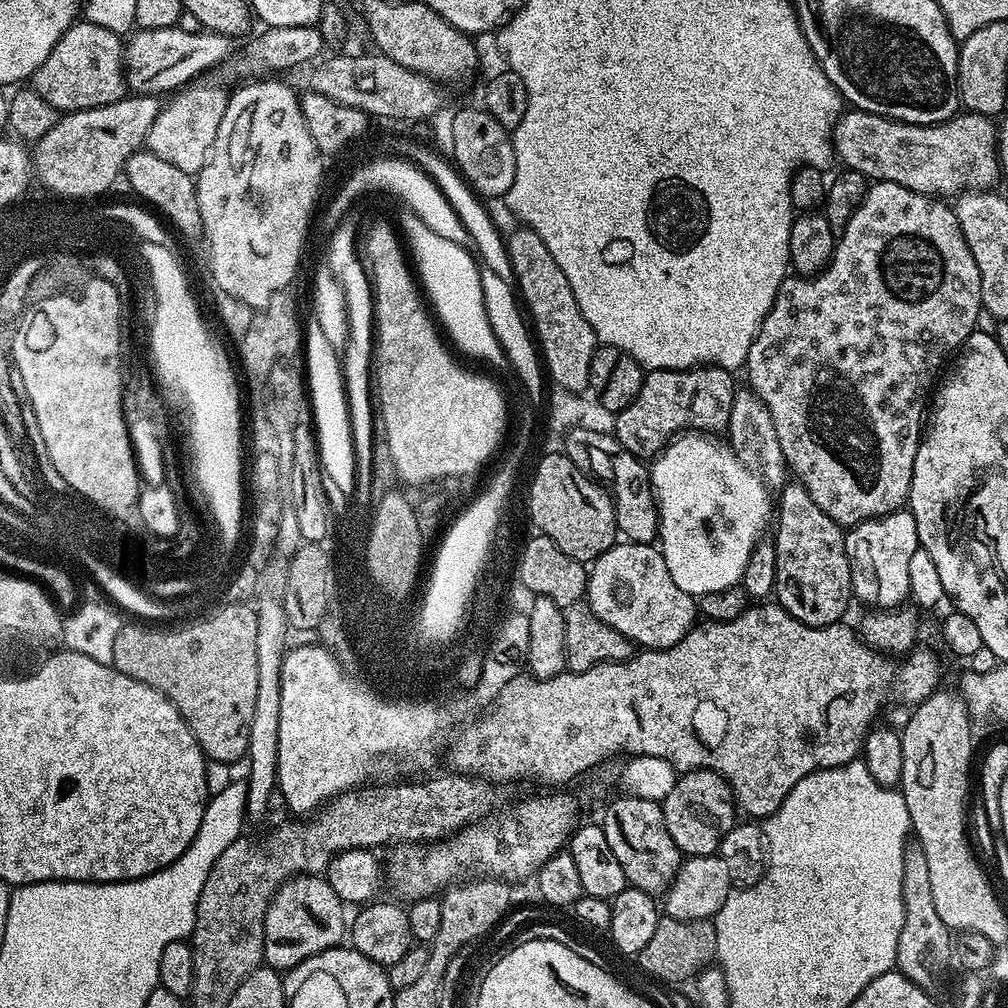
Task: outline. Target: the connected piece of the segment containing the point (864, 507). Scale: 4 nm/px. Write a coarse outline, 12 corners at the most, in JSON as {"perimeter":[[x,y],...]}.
{"perimeter":[[875,181],[750,346],[791,475],[905,507],[982,316],[953,209]]}

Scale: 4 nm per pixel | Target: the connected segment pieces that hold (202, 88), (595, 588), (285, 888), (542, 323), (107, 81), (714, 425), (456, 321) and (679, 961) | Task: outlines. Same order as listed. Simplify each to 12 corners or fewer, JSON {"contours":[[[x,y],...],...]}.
{"contours":[[[193,83],[163,105],[147,151],[189,174],[212,153],[229,89]],[[652,544],[591,561],[586,603],[644,650],[698,623]],[[323,875],[293,876],[266,910],[263,963],[287,970],[346,936]],[[532,228],[506,243],[552,371],[580,388],[596,331]],[[71,24],[30,86],[60,114],[126,95],[125,41]],[[715,366],[649,371],[616,439],[652,458],[723,433],[738,387]],[[402,212],[399,231],[451,347],[503,367],[477,257]],[[665,915],[641,970],[680,986],[715,961],[711,919]]]}

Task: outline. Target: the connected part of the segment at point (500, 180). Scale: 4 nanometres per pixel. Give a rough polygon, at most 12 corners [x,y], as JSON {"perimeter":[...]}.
{"perimeter":[[482,106],[453,114],[450,160],[481,198],[503,198],[509,129]]}

